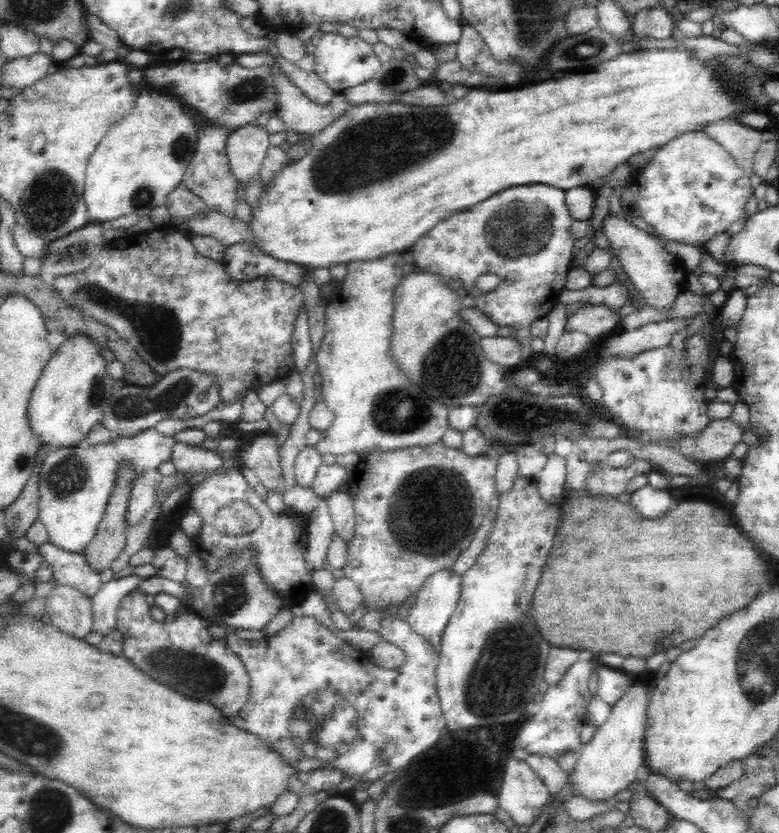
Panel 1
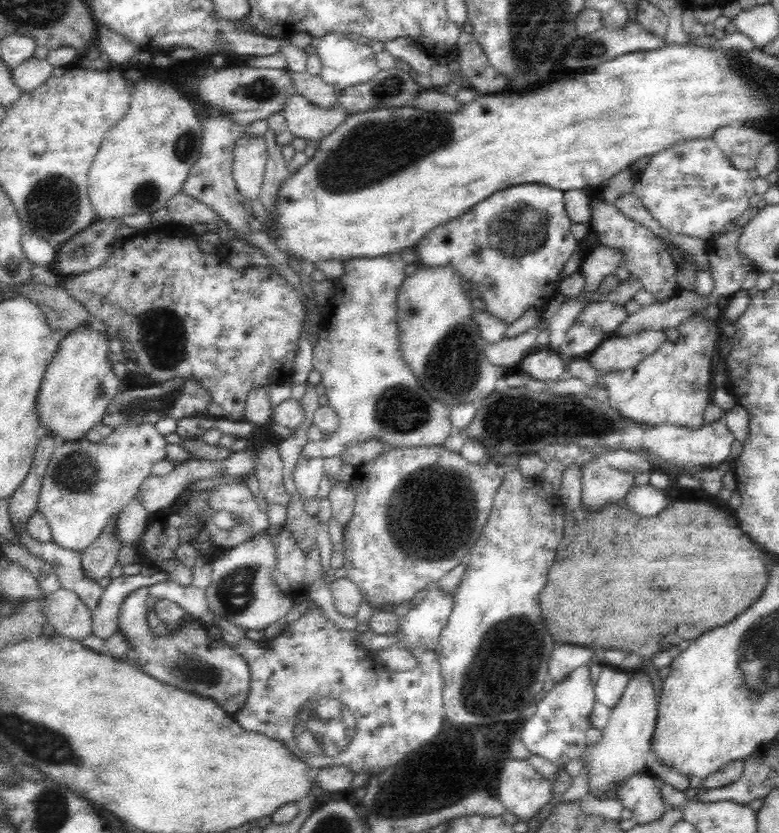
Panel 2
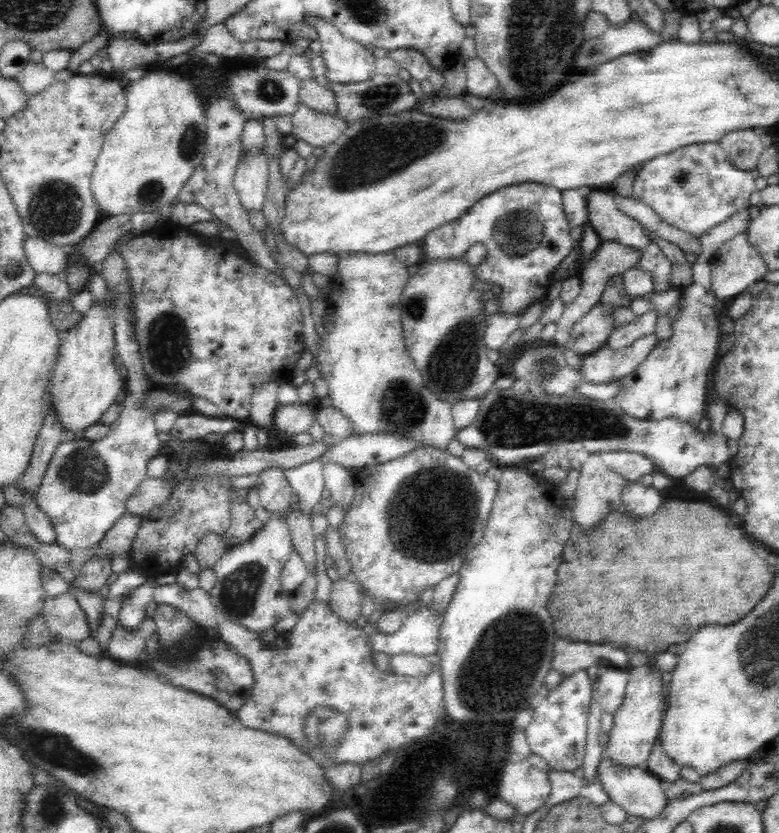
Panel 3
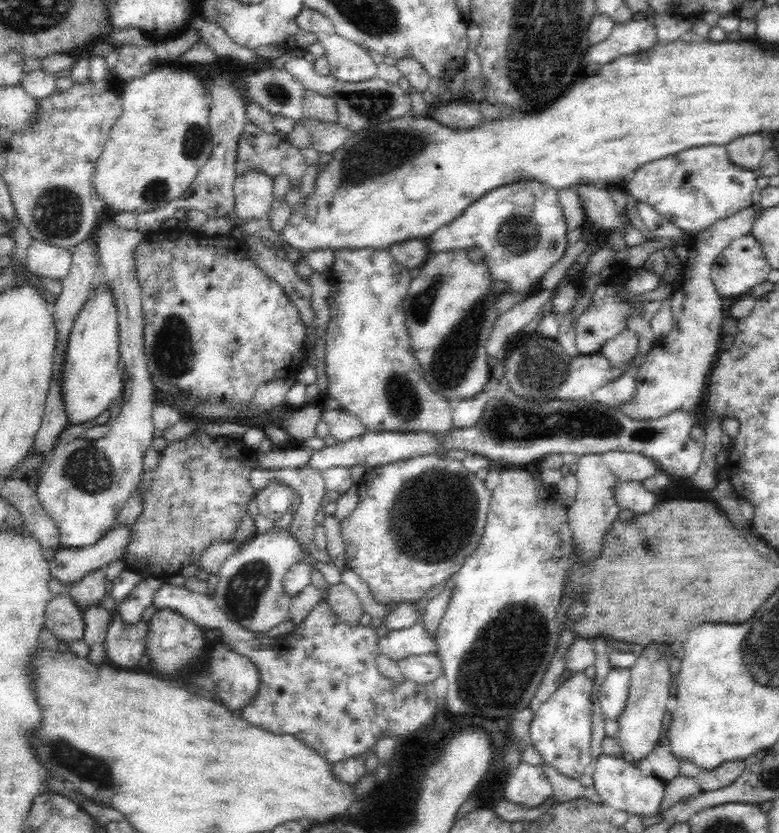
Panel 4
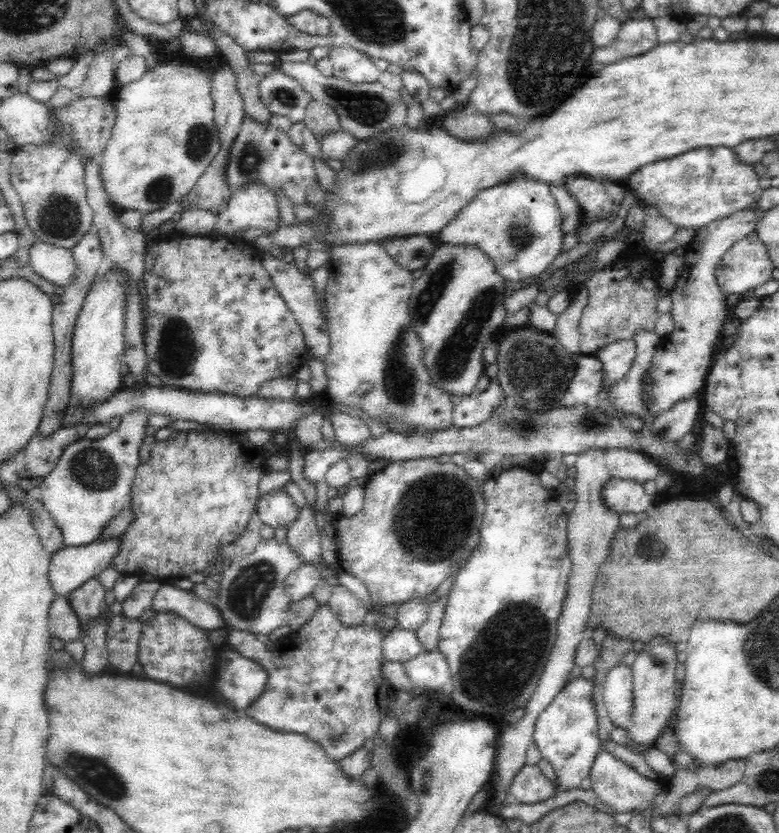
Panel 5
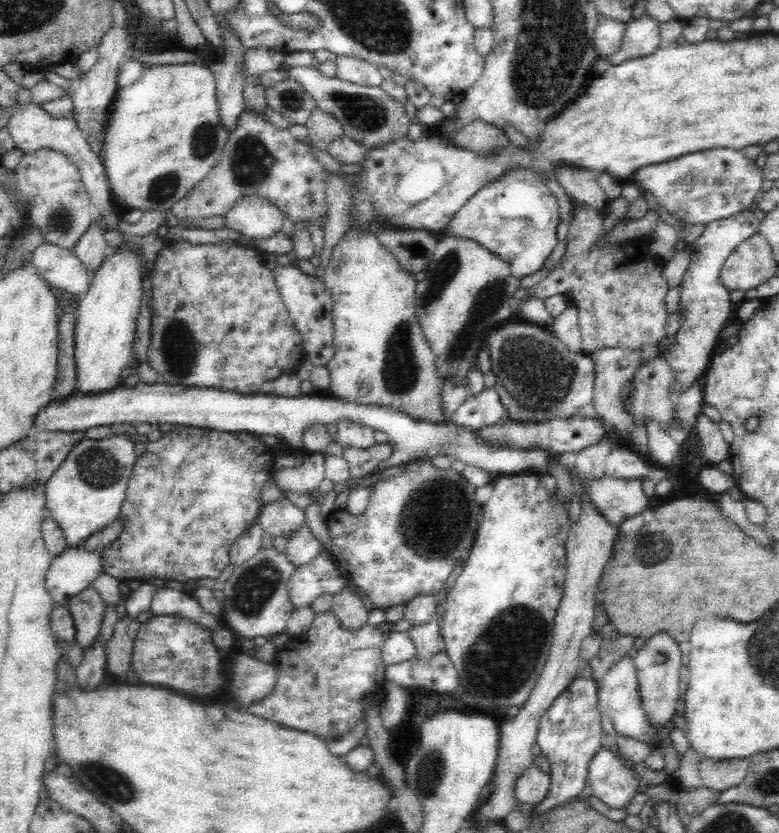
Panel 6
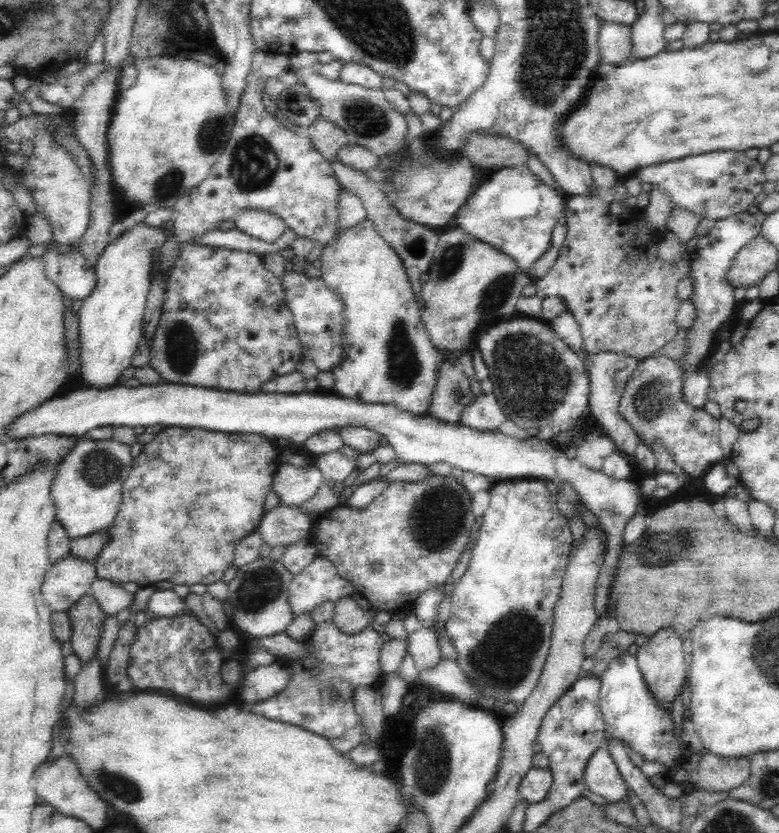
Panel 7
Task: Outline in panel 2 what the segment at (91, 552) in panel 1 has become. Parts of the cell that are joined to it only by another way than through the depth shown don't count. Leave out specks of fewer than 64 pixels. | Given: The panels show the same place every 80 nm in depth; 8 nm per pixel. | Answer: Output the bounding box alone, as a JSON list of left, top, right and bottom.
[82,514,123,582]

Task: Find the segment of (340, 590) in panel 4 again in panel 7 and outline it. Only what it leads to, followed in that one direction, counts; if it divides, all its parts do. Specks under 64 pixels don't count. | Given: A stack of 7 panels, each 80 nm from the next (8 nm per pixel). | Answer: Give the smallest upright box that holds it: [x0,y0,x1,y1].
[333,596,369,634]

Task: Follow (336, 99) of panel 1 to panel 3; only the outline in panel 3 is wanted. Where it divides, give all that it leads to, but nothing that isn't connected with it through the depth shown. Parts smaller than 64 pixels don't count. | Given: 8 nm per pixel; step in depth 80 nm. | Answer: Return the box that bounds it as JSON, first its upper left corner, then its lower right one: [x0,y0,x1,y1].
[292,103,347,148]

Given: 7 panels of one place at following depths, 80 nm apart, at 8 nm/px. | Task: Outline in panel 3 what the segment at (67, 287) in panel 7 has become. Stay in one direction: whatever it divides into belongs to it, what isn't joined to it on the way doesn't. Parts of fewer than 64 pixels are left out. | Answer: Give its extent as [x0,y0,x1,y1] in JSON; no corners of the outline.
[23,235,69,275]

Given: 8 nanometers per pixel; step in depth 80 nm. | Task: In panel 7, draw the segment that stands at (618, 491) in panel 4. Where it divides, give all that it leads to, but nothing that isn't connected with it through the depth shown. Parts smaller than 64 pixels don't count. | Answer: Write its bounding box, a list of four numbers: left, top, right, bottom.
[9,383,644,617]

